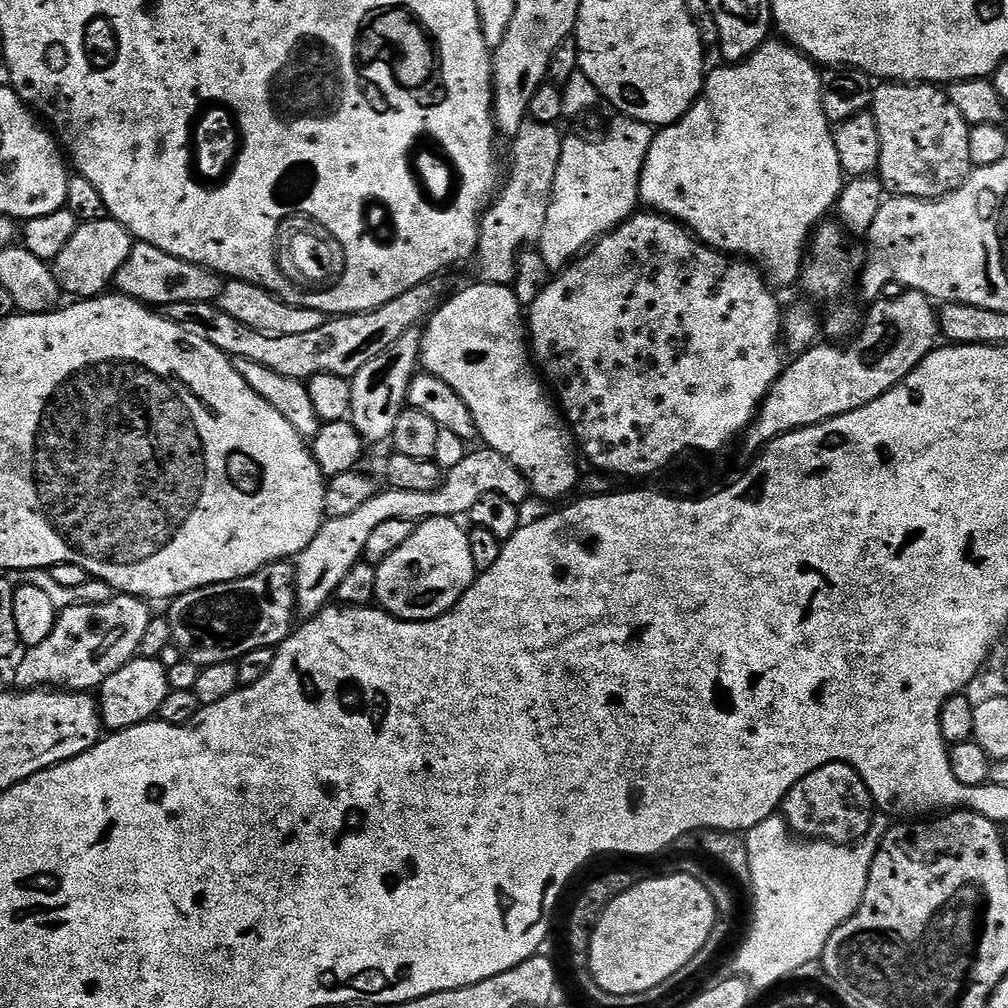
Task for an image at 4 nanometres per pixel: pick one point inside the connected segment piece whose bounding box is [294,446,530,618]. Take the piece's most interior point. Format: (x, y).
(340, 543)

